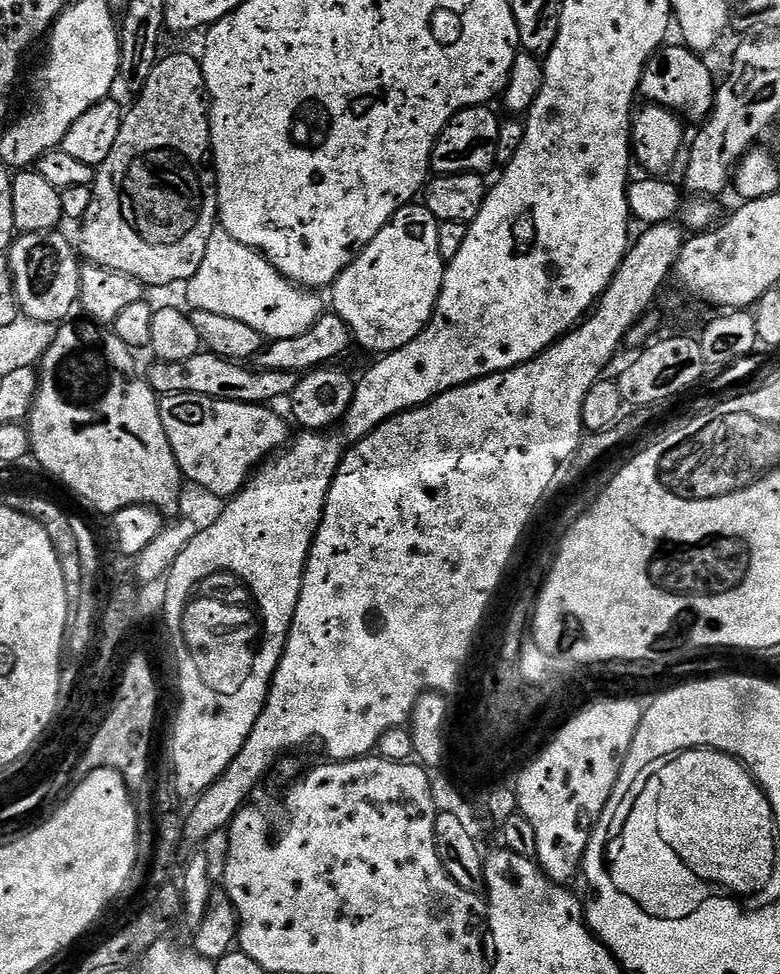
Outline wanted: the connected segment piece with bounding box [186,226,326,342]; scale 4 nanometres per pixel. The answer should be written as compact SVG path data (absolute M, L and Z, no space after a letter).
M217 226L210 234L210 242L206 245L206 258L202 258L202 266L198 266L198 274L187 281L189 305L198 310L208 310L212 314L220 314L225 318L234 318L243 325L256 330L265 341L281 340L282 338L298 338L298 334L306 334L314 322L323 316L326 304L319 300L315 291L301 285L293 284L254 248L242 246L225 228Z

